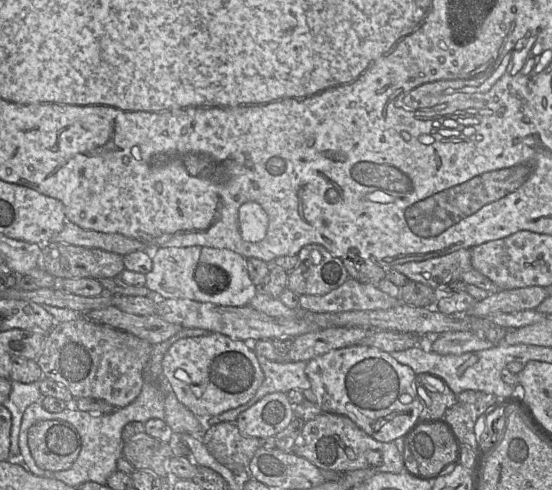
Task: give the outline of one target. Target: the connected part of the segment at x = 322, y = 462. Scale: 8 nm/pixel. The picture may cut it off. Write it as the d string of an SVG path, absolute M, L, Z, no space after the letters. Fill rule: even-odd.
M322 412L307 421L295 441L292 452L307 459L322 471L373 469L376 472L403 472L404 457L393 441L380 442L359 428L349 417L335 413ZM371 450L380 451L382 455L381 464L378 466L372 466L366 459L367 453Z

